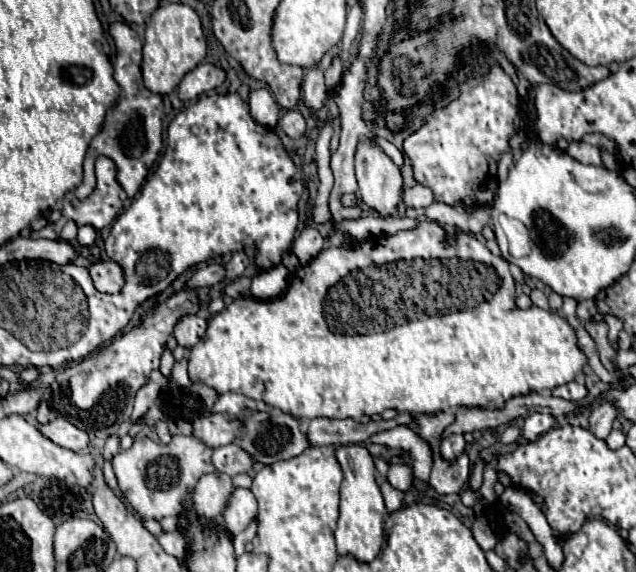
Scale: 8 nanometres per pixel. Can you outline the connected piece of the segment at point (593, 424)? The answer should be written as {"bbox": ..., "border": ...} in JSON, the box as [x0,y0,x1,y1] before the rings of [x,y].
{"bbox":[589,404,617,440],"border":[[[601,404],[593,408],[589,414],[589,430],[595,434],[595,438],[605,440],[613,430],[615,418],[617,418],[617,410],[613,408],[613,404]]]}

